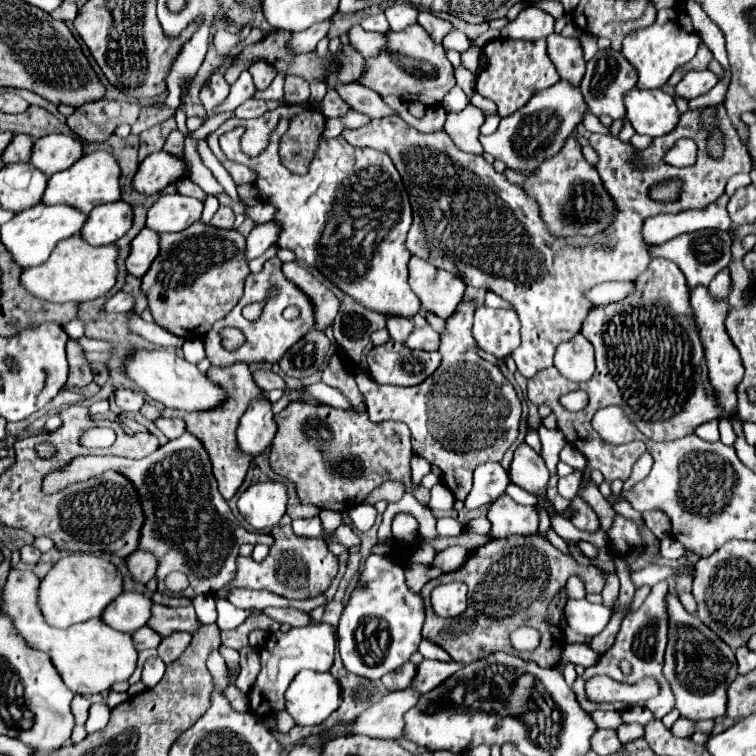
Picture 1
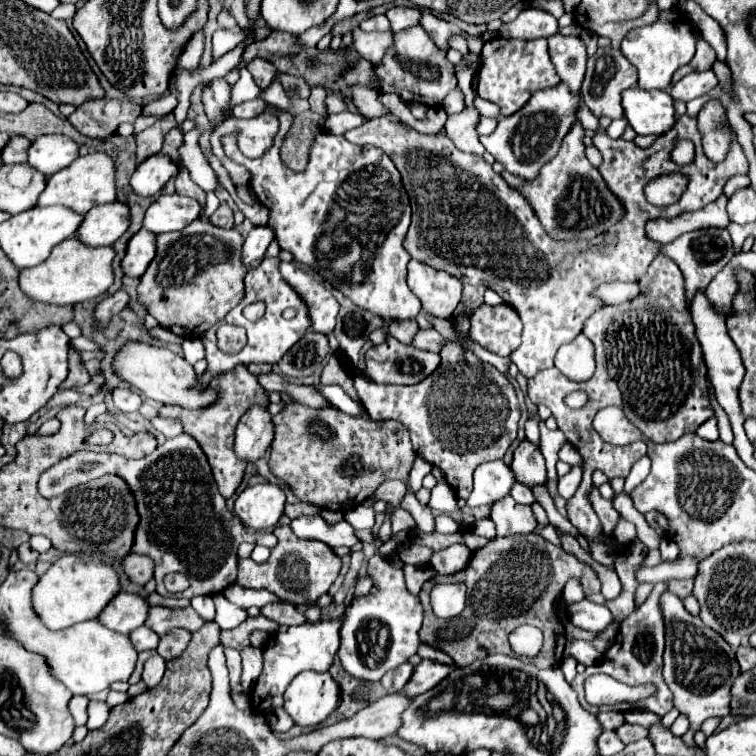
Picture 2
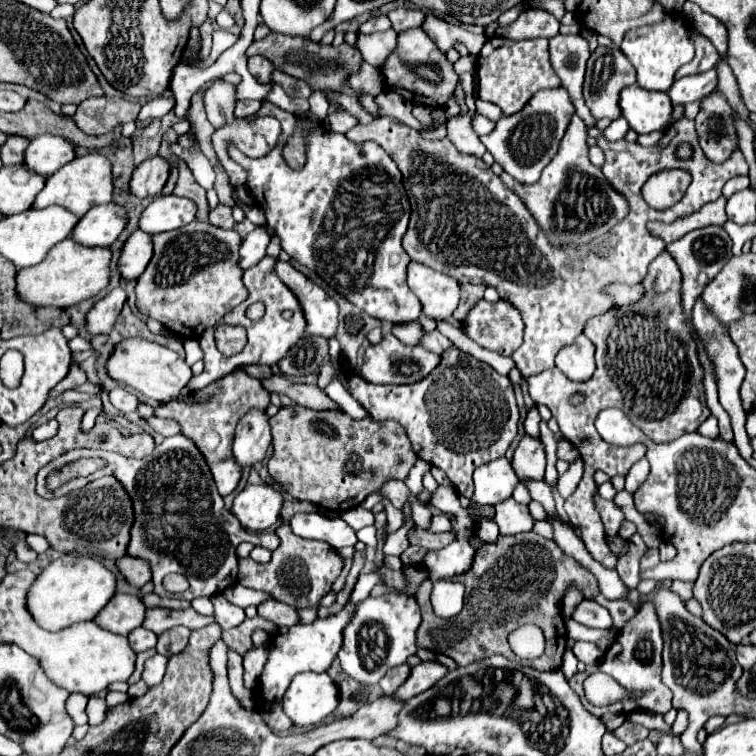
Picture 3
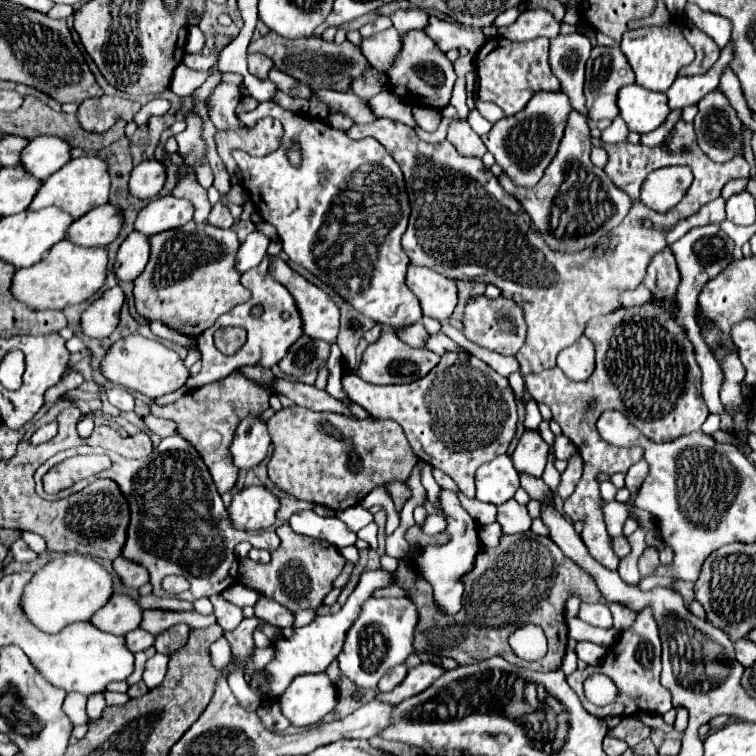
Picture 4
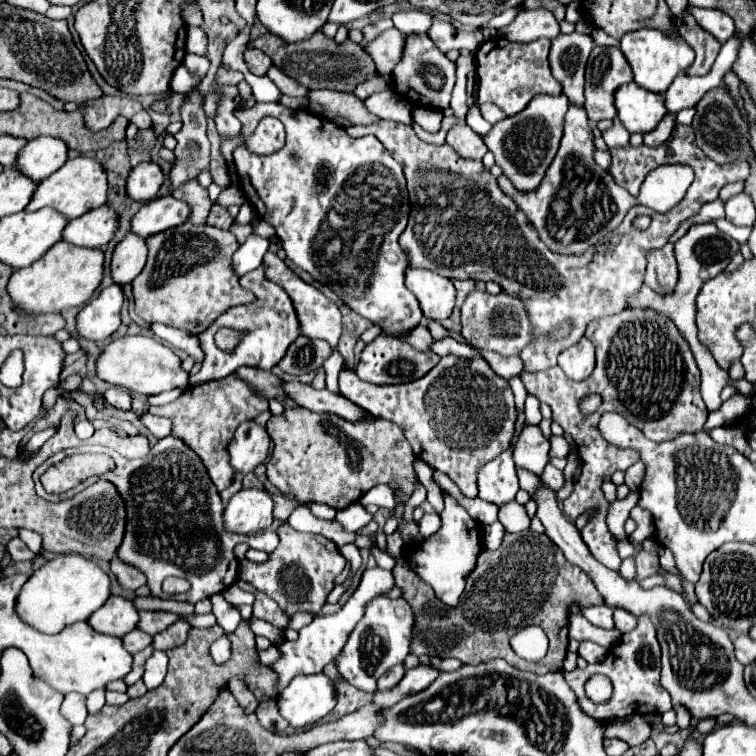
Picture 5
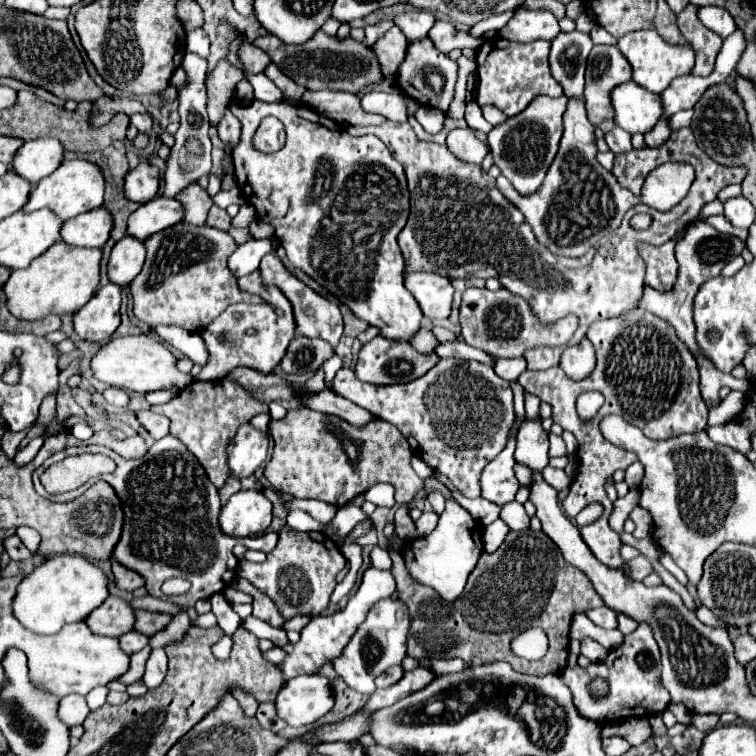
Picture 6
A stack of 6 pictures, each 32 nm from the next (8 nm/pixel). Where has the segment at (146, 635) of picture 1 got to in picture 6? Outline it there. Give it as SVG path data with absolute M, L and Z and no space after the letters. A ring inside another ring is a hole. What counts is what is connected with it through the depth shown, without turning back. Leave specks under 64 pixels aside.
M132 630L132 632L126 632L124 636L120 636L118 642L120 642L120 648L122 648L124 652L134 654L134 652L140 652L140 650L148 644L148 636Z

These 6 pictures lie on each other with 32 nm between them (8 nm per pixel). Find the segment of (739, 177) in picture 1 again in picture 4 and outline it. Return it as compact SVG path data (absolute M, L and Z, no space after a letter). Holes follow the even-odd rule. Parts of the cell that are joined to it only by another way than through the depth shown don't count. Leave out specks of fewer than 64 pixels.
M746 178L744 180L730 180L724 188L722 188L722 198L724 200L728 200L730 196L734 196L734 194L740 194L744 188L746 188Z

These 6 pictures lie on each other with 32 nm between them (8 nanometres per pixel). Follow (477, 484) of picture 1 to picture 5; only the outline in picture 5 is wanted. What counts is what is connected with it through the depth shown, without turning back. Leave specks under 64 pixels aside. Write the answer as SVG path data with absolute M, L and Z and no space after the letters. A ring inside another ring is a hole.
M510 444L508 450L504 450L500 456L496 456L492 462L484 464L478 474L478 496L482 500L498 500L496 506L506 504L508 500L514 500L518 492L518 478L516 468L512 460L514 444Z

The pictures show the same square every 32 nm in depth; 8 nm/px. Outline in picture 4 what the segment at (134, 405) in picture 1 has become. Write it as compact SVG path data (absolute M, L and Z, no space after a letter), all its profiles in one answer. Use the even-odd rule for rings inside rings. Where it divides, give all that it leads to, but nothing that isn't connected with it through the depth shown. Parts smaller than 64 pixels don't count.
M114 386L114 388L106 390L106 396L108 396L108 402L110 402L112 406L116 406L118 410L122 410L122 412L134 410L134 396L132 396L126 388Z

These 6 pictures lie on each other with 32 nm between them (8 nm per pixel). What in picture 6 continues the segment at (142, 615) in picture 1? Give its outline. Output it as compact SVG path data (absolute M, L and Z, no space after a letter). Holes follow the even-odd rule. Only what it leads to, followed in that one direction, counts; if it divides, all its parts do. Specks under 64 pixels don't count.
M108 596L108 600L100 604L100 608L96 608L96 612L92 612L92 616L84 620L84 624L88 624L88 628L100 636L118 638L132 630L134 610L126 600L118 596Z

